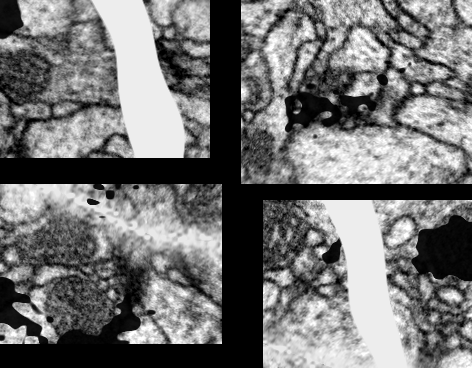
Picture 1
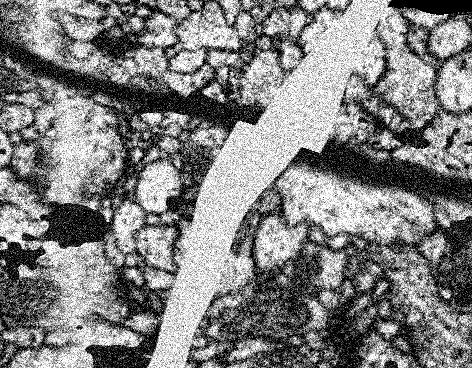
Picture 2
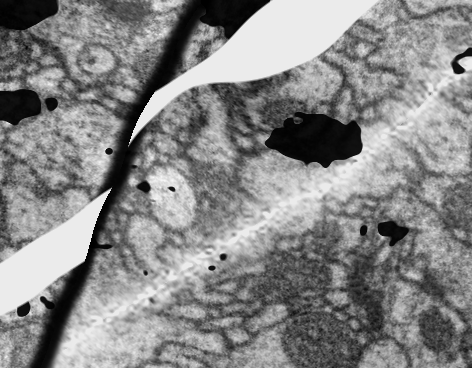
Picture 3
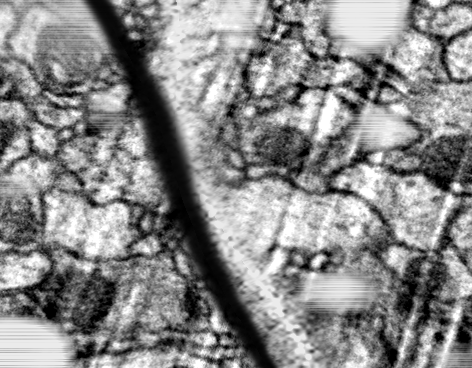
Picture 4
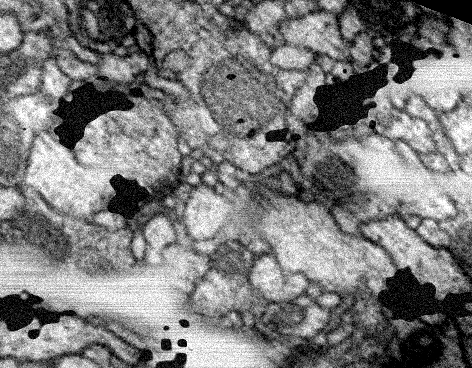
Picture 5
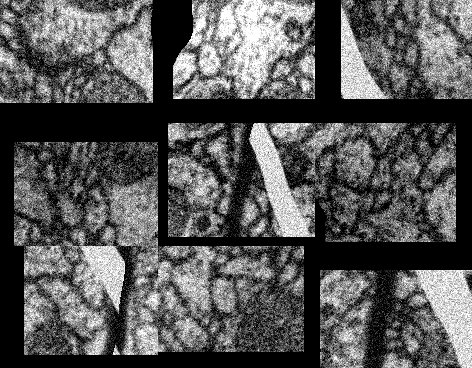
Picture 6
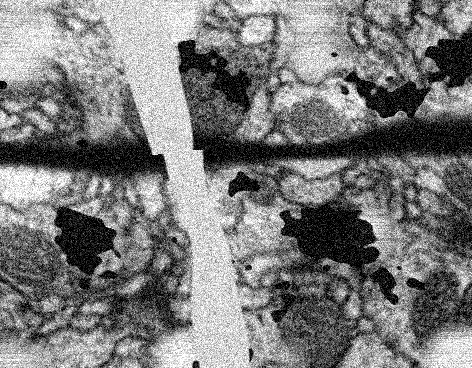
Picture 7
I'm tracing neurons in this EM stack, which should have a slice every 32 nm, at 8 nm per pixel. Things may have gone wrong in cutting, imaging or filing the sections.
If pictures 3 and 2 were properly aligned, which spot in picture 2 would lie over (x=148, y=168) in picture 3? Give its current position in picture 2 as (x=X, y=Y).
(x=148, y=162)

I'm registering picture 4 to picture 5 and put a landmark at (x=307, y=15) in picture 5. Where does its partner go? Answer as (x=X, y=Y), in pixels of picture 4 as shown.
(x=201, y=0)

